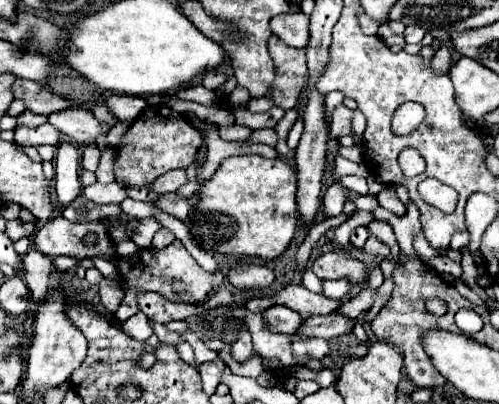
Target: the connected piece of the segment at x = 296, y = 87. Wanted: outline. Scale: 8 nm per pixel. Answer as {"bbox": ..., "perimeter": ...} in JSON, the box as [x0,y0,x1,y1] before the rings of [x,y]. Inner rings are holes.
{"bbox":[265,35,309,111],"perimeter":[[[277,35],[269,37],[267,49],[275,65],[275,81],[265,97],[273,99],[273,103],[285,111],[293,109],[301,99],[309,75],[305,49],[293,49]]]}

